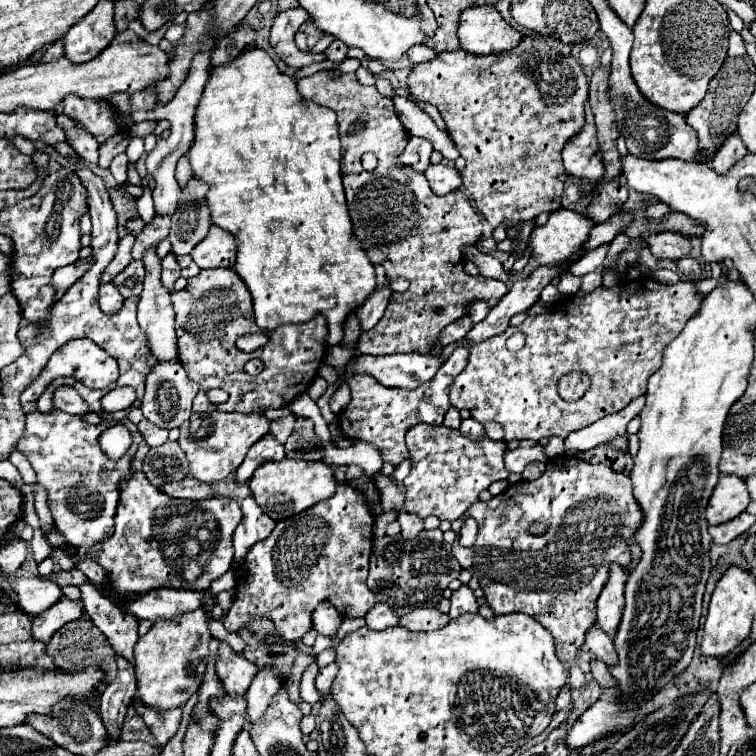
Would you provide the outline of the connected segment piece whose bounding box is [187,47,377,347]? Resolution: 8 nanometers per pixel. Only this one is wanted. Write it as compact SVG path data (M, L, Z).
M257 47L247 49L241 57L237 57L235 61L221 65L217 69L211 69L209 81L205 85L203 97L199 101L197 107L197 115L195 115L195 143L189 149L189 161L193 167L193 173L201 179L209 183L209 193L207 193L207 203L211 209L211 219L213 225L229 231L235 241L237 241L237 263L235 263L235 271L239 273L239 277L245 281L245 285L251 291L253 297L253 315L255 315L255 323L259 325L259 329L265 331L275 331L277 323L305 323L311 321L315 315L323 315L329 323L329 337L327 337L327 345L339 345L343 341L343 323L345 319L357 309L361 307L367 297L373 293L373 289L377 287L375 281L375 269L373 263L369 261L365 249L359 245L359 241L355 241L353 237L353 225L351 225L351 217L347 211L347 201L345 201L345 191L343 191L343 183L341 183L341 143L339 143L339 131L337 131L337 119L335 119L335 111L327 109L327 107L319 107L313 101L303 99L297 93L297 85L295 79L289 75L283 75L277 71L277 65L273 63L273 59Z

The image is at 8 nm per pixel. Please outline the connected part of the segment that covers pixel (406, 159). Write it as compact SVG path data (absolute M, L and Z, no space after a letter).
M411 137L407 143L407 149L399 155L399 165L403 167L411 167L419 173L425 173L429 163L429 157L433 153L433 145L427 139L421 137Z

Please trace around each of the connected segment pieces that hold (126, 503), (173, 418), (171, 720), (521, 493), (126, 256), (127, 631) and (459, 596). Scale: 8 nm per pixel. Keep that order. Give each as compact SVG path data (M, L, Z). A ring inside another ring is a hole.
M135 471L131 473L129 479L123 479L121 481L121 489L119 489L121 497L119 497L119 505L117 505L117 513L115 513L115 533L113 537L109 537L107 541L101 543L103 551L101 555L87 555L91 559L95 559L99 565L103 565L107 571L109 571L109 583L111 583L111 589L113 589L113 597L115 599L127 599L127 597L133 597L133 595L139 595L139 593L147 593L151 589L159 589L159 587L169 587L169 589L201 589L201 591L207 591L211 581L219 579L221 575L225 575L233 563L233 543L231 543L231 537L233 537L233 531L235 527L239 525L241 521L241 507L237 505L235 499L229 499L229 497L211 497L211 499L203 499L203 501L179 501L175 497L167 497L165 493L161 493L157 487L153 487L145 473L143 471Z
M175 357L175 361L159 361L145 379L145 397L143 397L141 411L145 419L155 423L157 427L163 427L163 429L179 427L183 421L189 419L191 403L197 391L199 391L199 385L187 377L187 371L183 369L183 363L179 361L179 357Z
M133 701L137 713L143 717L143 721L147 723L149 731L155 735L155 739L165 745L175 733L177 733L177 727L179 727L179 721L181 721L181 709L175 707L175 709L167 709L167 711L155 711L155 709L147 709L147 705L143 703L137 703Z
M563 455L563 457L549 459L547 461L547 469L545 469L545 473L539 479L535 479L535 481L519 481L519 483L507 487L507 491L503 491L501 495L497 495L497 497L493 497L489 501L477 501L475 505L471 505L469 517L473 517L479 523L477 543L475 543L475 547L465 549L465 547L459 545L459 539L455 539L455 543L453 543L453 555L455 555L455 559L461 563L463 569L469 569L473 573L473 577L479 579L481 589L485 591L485 597L487 597L491 609L495 611L495 615L507 615L507 613L513 613L515 611L515 613L527 613L527 615L535 617L549 633L553 633L553 641L555 641L555 649L557 649L559 661L573 663L575 657L577 657L577 651L581 649L581 645L585 641L587 629L595 623L595 615L597 615L595 601L597 601L597 597L599 597L599 593L601 593L601 589L603 589L603 585L607 581L609 565L611 563L619 563L619 565L627 567L629 561L631 561L627 541L633 539L633 533L637 531L637 527L643 521L643 513L641 513L639 505L635 503L635 499L631 495L631 479L627 475L623 475L623 473L611 471L607 465L591 465L591 463L583 461L583 459ZM533 521L545 521L545 523L549 523L549 531L545 535L539 535L539 537L537 535L531 535L529 533L529 525Z
M127 235L125 239L119 241L119 249L117 249L117 255L115 259L105 267L103 275L101 275L101 283L111 283L125 267L127 263L131 261L131 245L133 245L135 237L133 235Z
M91 583L79 585L79 589L85 603L85 615L95 623L99 631L109 637L111 647L133 665L133 647L139 639L139 621L131 613L119 613L119 607L101 595L95 587L91 587Z
M461 585L457 591L451 595L451 611L449 617L457 619L463 613L475 613L479 609L475 593L469 589L469 585Z

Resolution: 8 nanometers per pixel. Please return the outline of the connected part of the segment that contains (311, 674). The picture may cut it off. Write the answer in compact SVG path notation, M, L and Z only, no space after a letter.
M313 659L313 663L309 665L309 669L307 669L307 673L303 675L303 681L301 681L301 699L311 705L318 702L321 697L317 689L315 689L317 673L319 673L319 667L317 667L317 663Z

